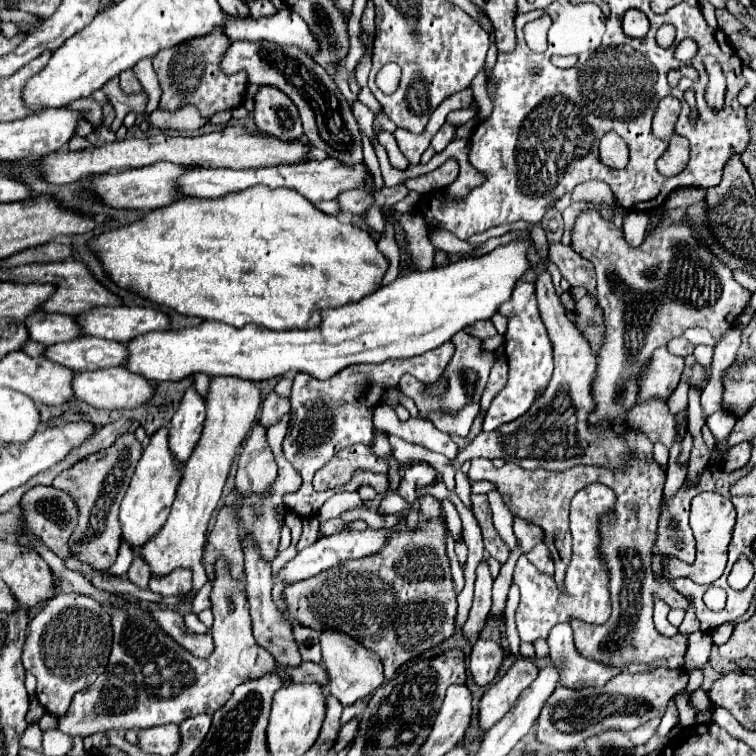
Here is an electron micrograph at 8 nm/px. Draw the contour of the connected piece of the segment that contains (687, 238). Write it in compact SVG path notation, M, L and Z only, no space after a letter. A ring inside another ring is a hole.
M666 208L660 212L660 220L648 230L644 242L638 248L632 248L620 228L612 222L600 220L598 212L584 212L576 220L576 228L572 232L572 248L590 260L596 268L598 290L596 298L604 312L604 326L606 336L602 348L596 356L596 376L592 380L592 398L594 410L588 416L590 426L600 426L604 420L614 426L622 426L622 416L638 402L638 380L644 368L650 364L652 354L658 346L666 346L672 338L678 338L688 328L706 328L718 340L728 328L734 326L736 318L744 310L746 302L750 300L750 292L742 288L734 278L732 270L720 262L710 248L698 242L696 226L684 222L684 218L672 218Z

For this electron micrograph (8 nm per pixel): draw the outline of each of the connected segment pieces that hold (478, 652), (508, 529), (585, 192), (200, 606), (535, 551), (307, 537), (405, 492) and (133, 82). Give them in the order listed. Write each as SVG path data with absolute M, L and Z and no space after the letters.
M478 640L470 654L470 676L478 686L488 686L502 666L504 651L496 642Z
M492 490L488 494L488 500L490 500L490 506L492 506L494 526L496 526L498 534L510 546L510 550L514 550L516 548L516 536L512 532L512 512L504 506L504 500L502 500L502 496L500 496L498 490Z
M590 180L590 182L584 182L584 184L576 186L572 192L564 194L564 196L556 202L556 208L562 212L568 204L572 204L572 202L576 202L576 200L594 200L594 202L598 202L598 204L612 204L612 206L614 206L614 212L616 212L618 216L626 218L626 212L620 210L620 208L616 208L616 204L614 204L614 194L612 194L610 186L608 186L606 182L602 182L602 180Z
M208 581L196 594L192 602L192 611L199 614L202 610L211 608L210 594L212 591L211 582Z
M534 546L534 548L526 554L526 558L528 558L538 570L542 570L542 572L554 572L552 556L550 556L550 552L548 552L546 546Z
M316 517L305 518L302 520L303 531L301 537L296 545L298 551L303 550L305 547L313 544L314 538L319 538L320 523Z
M416 464L410 470L406 470L402 482L400 482L400 496L408 502L416 500L416 488L430 484L436 478L436 470L428 464Z
M128 70L128 72L120 74L118 78L120 78L120 88L122 88L126 94L132 94L132 92L140 92L140 90L142 90L142 86L140 86L134 70Z

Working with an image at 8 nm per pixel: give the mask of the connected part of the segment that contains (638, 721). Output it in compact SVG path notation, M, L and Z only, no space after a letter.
M656 668L642 674L620 672L604 686L588 686L580 690L556 684L552 696L544 702L544 708L538 716L536 738L540 744L552 750L570 750L582 744L588 736L604 732L604 728L624 728L624 732L630 732L648 722L650 718L662 718L668 700L672 700L686 686L686 668Z

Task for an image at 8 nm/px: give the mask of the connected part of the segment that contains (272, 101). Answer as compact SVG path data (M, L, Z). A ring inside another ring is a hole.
M260 88L256 96L254 122L260 132L284 142L294 142L304 136L296 106L276 88Z

